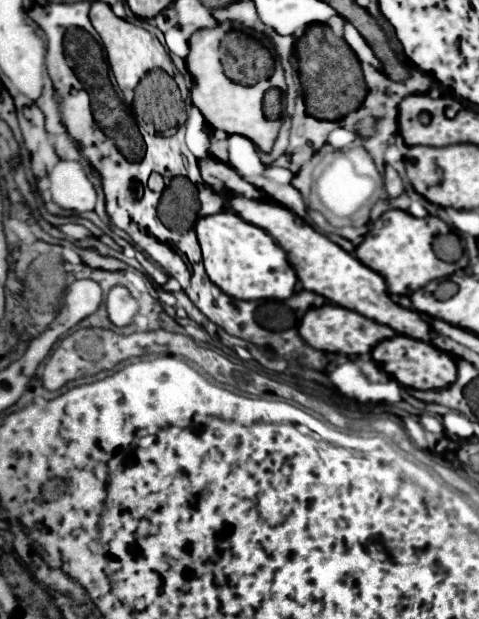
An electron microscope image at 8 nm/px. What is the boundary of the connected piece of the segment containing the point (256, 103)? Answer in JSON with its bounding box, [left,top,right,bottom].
[186,22,282,152]

